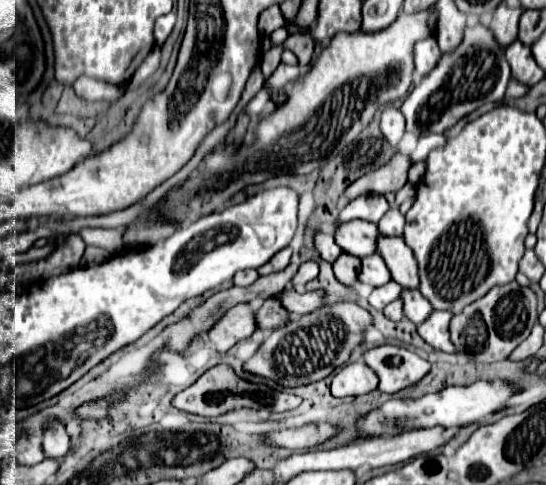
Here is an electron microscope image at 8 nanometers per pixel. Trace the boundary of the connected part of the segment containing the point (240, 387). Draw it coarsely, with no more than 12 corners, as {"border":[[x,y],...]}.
{"border":[[208,369],[172,399],[176,409],[216,417],[236,407],[296,409],[288,391]]}

